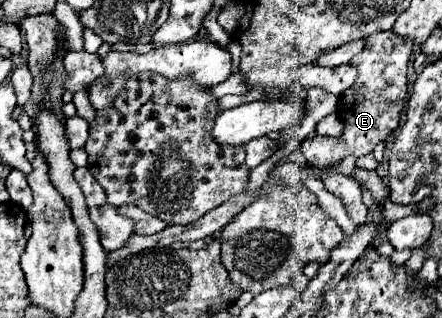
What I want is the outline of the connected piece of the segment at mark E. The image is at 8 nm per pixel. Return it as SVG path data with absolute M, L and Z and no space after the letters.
M380 31L364 39L364 49L352 57L350 65L358 69L358 79L370 81L370 85L354 85L340 95L344 117L344 133L340 137L314 137L302 143L302 153L306 155L310 165L330 167L330 163L338 163L338 159L344 159L346 155L368 155L380 141L386 141L392 135L392 131L398 127L400 111L408 93L406 69L410 55L412 41L394 31Z

